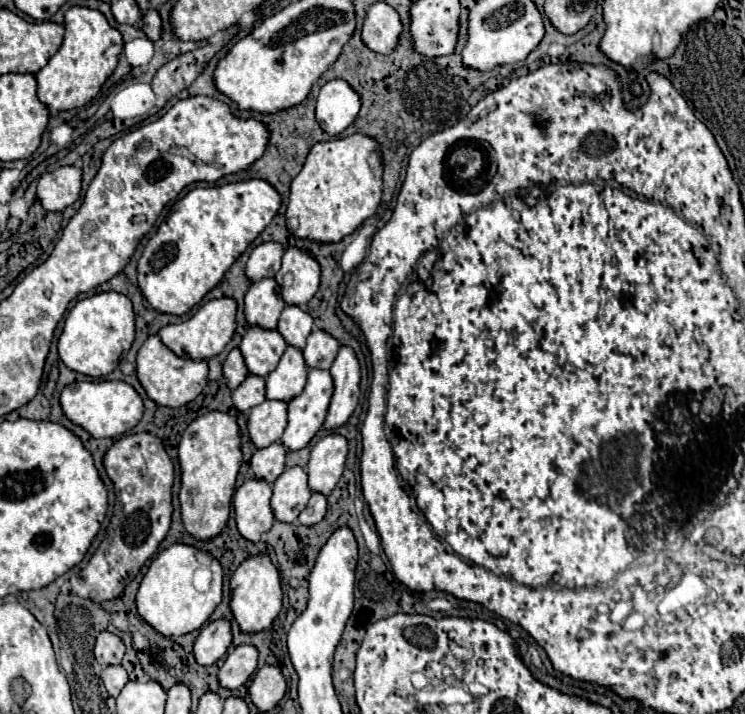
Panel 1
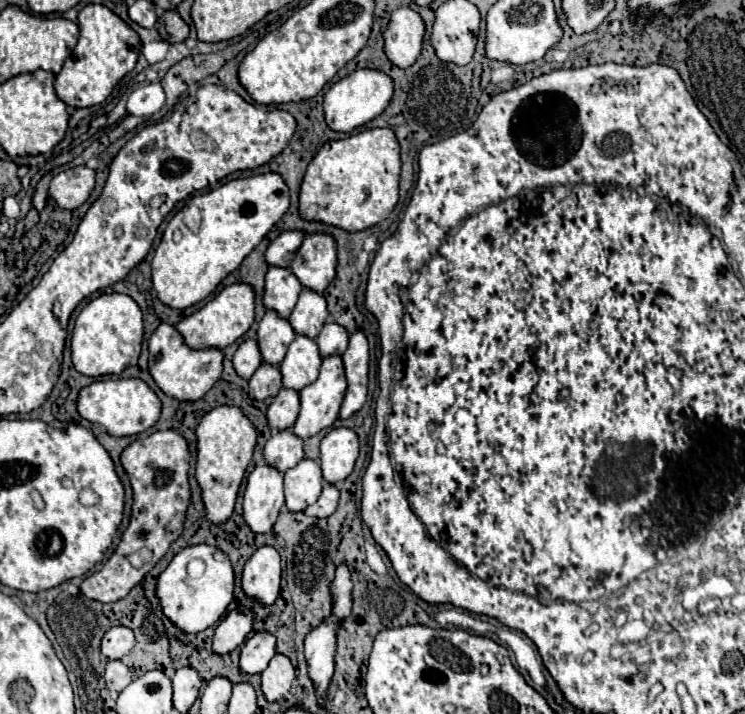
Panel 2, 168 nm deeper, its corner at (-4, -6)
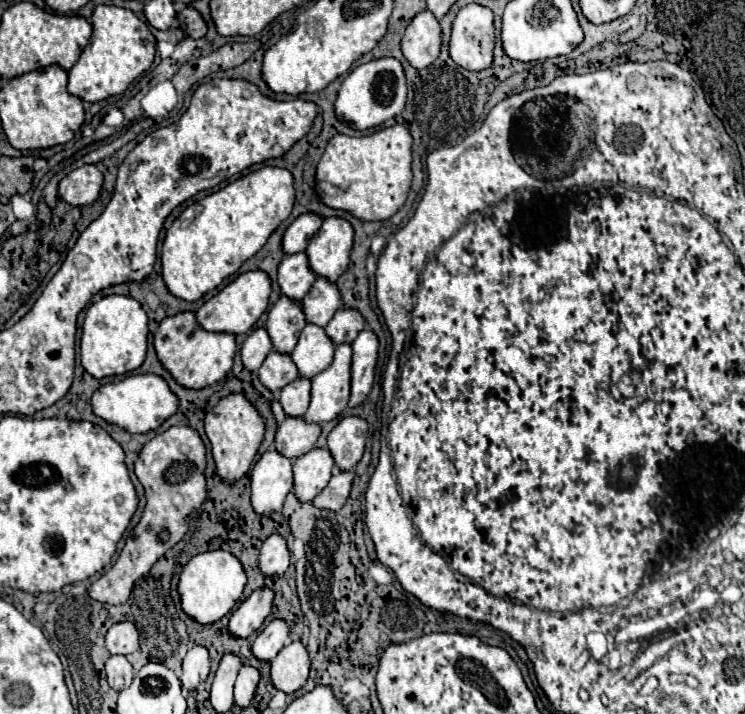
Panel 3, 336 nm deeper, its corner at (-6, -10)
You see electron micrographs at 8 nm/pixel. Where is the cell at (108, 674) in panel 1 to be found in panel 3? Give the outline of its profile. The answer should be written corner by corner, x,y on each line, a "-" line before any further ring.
111,656
105,662
105,670
107,670
107,682
111,688
115,688
117,692
127,688
133,682
133,668
129,664
129,660
125,656

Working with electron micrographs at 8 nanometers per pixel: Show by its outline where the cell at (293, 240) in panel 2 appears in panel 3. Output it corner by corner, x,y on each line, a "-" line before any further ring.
301,214
297,216
291,226
287,228
285,236
283,236
283,250
285,254
297,254
303,252
309,244
309,240
313,238
313,234
319,230
323,218
319,214

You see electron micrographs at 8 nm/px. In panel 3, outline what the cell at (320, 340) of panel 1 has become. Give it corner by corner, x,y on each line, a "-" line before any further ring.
341,306
335,312
335,316
329,320
329,324
325,326
325,332
329,334
329,338
335,344
343,344
343,342
353,342
365,326
367,326
367,322
359,310

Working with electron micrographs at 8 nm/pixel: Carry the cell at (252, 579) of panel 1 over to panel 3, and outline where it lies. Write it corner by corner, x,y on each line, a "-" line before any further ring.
271,534
259,554
259,568
267,576
281,576
289,568
289,548
287,540
281,534

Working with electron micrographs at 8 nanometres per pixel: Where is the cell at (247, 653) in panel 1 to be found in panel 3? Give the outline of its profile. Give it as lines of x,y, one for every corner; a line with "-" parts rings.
273,618
257,634
257,640
253,644
253,654
259,660
271,662
277,656
277,652
285,646
285,642
289,642
289,624
281,618

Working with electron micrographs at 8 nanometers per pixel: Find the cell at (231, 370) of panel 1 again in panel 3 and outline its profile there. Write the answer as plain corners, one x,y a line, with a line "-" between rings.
255,328
247,336
247,340
243,342
243,348
241,348
241,360
243,360
245,368
251,372
257,372
259,366
263,364
263,360
267,358
267,354
271,352
271,348
273,348
273,344
271,344
267,330

